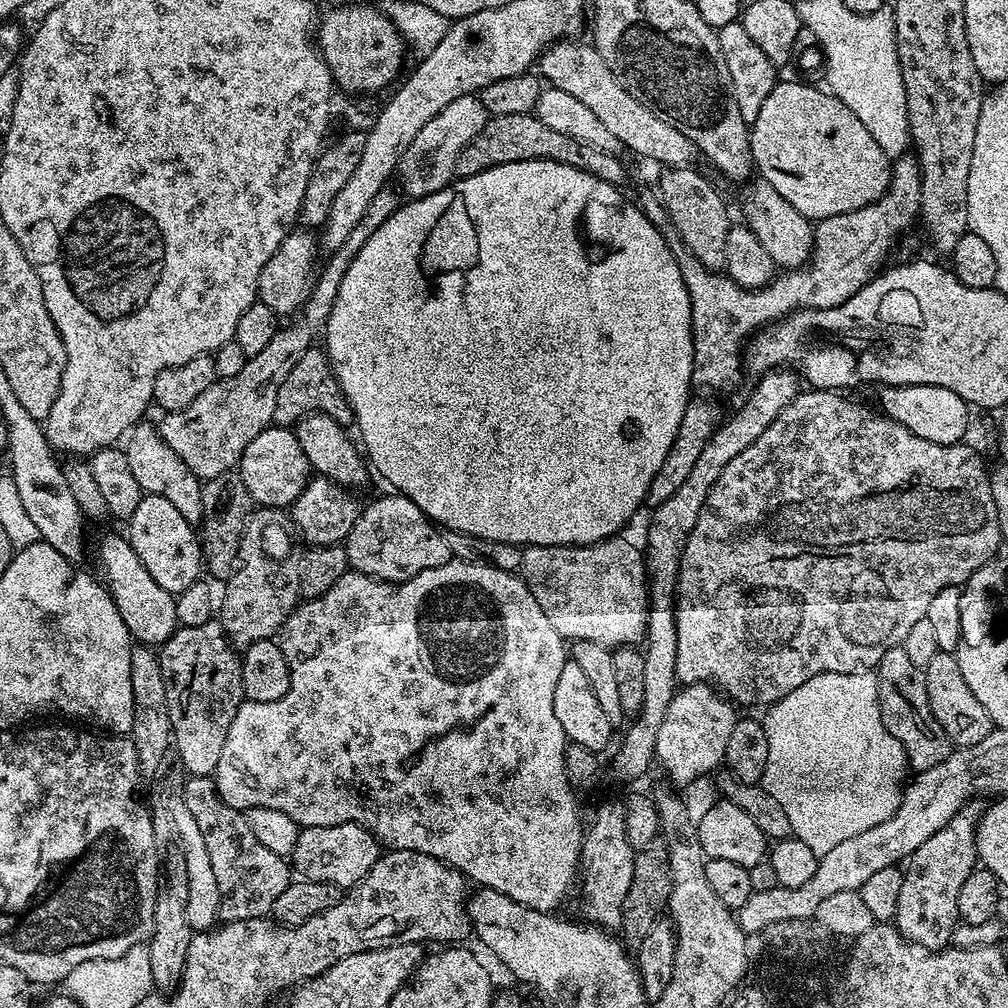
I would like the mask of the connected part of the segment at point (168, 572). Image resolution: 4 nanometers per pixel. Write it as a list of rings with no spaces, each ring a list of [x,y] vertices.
[[[147,494],[138,502],[138,510],[126,521],[126,538],[132,549],[142,558],[142,566],[150,570],[150,578],[162,586],[162,590],[178,594],[190,587],[202,576],[202,541],[197,529],[167,498],[158,498]]]

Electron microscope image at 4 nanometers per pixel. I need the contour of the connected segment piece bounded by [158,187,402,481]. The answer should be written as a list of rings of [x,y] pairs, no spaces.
[[[391,187],[374,194],[374,202],[366,206],[366,214],[362,214],[358,226],[354,226],[354,231],[346,237],[342,246],[338,246],[338,250],[330,253],[324,268],[322,264],[312,285],[310,298],[295,319],[288,322],[293,324],[281,326],[270,341],[270,346],[248,357],[246,366],[242,366],[238,374],[217,379],[216,383],[202,390],[202,394],[198,394],[198,398],[194,398],[186,410],[169,412],[163,417],[164,421],[159,421],[160,436],[166,446],[170,446],[170,450],[174,450],[174,454],[178,454],[178,458],[182,458],[182,462],[186,462],[186,466],[190,466],[192,473],[201,481],[233,471],[239,465],[246,446],[250,446],[250,442],[254,442],[254,438],[258,438],[258,434],[272,424],[278,389],[286,374],[294,370],[298,358],[302,358],[302,354],[306,354],[306,350],[313,347],[323,333],[334,306],[334,298],[338,296],[338,286],[342,286],[342,278],[346,278],[346,270],[350,270],[350,262],[354,262],[358,250],[366,246],[370,234],[374,234],[374,230],[378,230],[378,226],[382,226],[382,222],[386,222],[386,218],[390,218],[390,214],[394,214],[401,203],[401,193]]]

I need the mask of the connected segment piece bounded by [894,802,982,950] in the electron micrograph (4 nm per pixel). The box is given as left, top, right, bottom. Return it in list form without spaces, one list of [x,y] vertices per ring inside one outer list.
[[[979,803],[965,804],[954,818],[950,818],[950,822],[946,822],[946,826],[942,826],[942,830],[938,830],[938,834],[930,834],[930,838],[926,838],[926,842],[922,842],[922,846],[918,846],[906,861],[894,927],[911,944],[939,950],[949,947],[951,940],[948,939],[953,939],[960,920],[958,890],[962,890],[962,882],[970,878],[978,864],[976,824],[980,821],[982,808],[976,804]]]

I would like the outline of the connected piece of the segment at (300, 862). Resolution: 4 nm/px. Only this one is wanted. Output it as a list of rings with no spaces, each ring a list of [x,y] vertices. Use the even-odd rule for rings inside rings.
[[[339,824],[338,826],[314,826],[313,828],[301,828],[298,834],[298,842],[294,842],[294,850],[290,857],[291,867],[297,877],[314,882],[326,882],[336,884],[342,890],[353,888],[357,882],[364,880],[366,874],[378,862],[382,855],[382,845],[375,836],[357,824]]]

